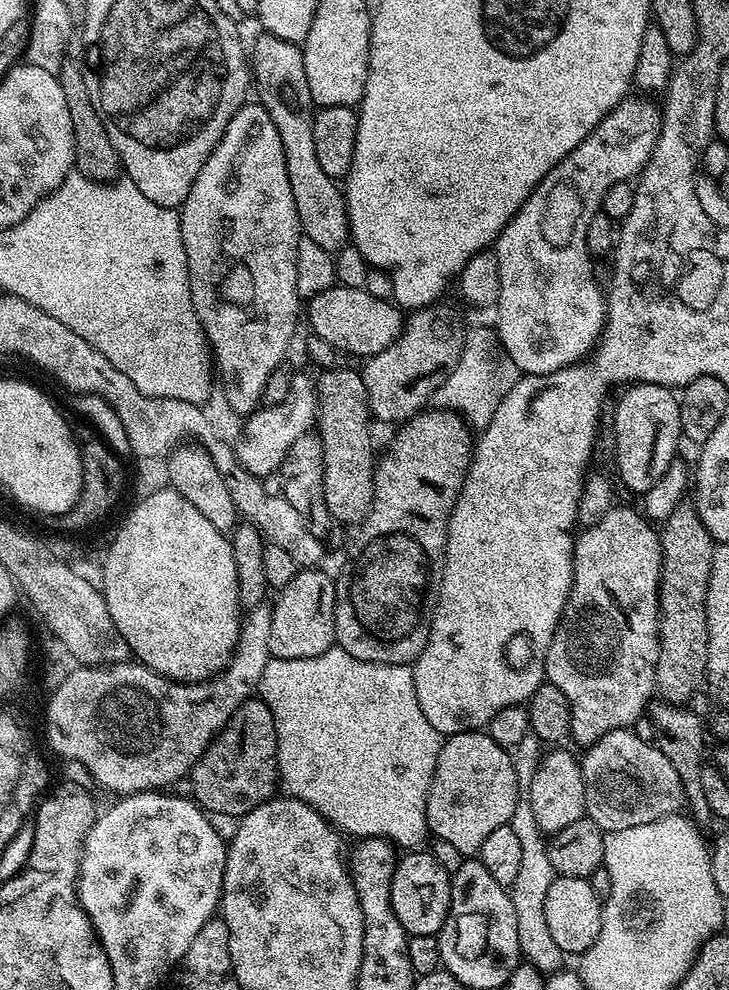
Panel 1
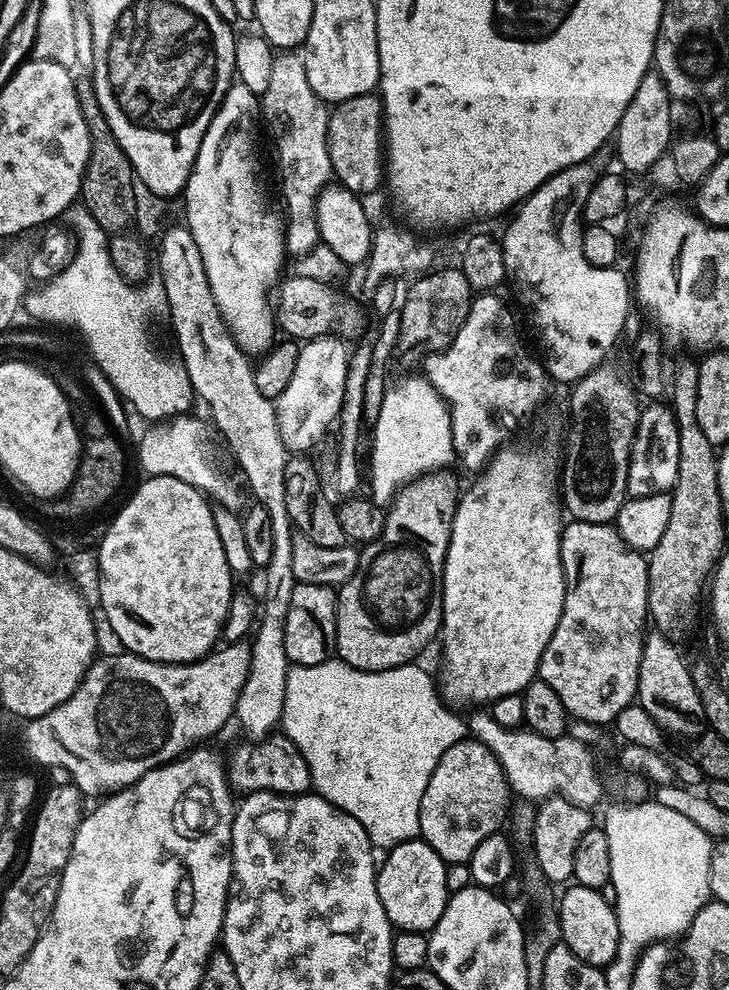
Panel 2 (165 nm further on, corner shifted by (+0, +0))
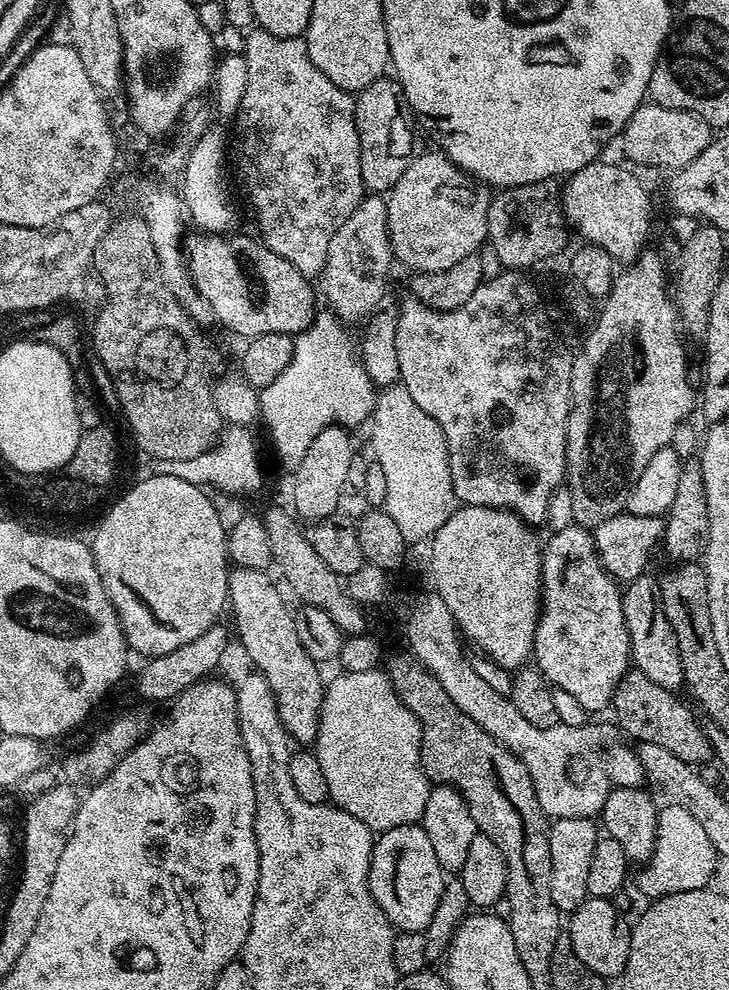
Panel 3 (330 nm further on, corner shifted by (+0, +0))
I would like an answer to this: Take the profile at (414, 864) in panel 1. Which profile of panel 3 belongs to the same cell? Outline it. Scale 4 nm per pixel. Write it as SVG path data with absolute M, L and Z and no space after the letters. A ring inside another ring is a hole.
M419 823L391 828L375 837L368 889L393 929L402 932L424 932L428 929L434 910L438 910L438 898L442 898L445 879L445 870L438 864L426 830Z

